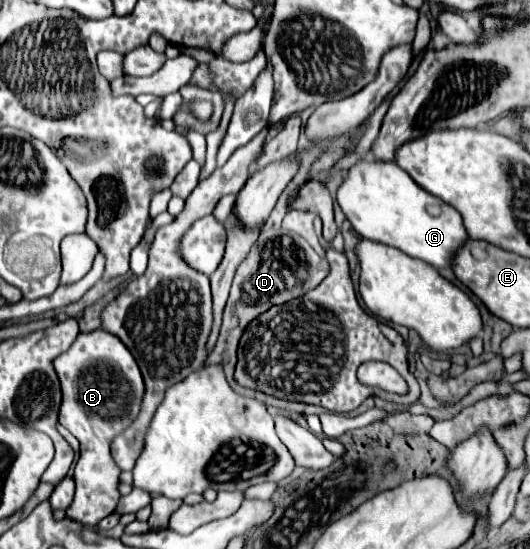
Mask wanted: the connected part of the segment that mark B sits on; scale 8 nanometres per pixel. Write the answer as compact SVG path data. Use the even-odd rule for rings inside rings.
M94 329L76 337L72 347L52 361L60 385L62 405L58 421L80 441L80 457L74 467L76 495L66 509L66 517L82 525L96 527L104 517L114 513L120 499L120 469L112 461L110 443L126 431L140 413L144 397L144 381L136 359L126 345L104 329Z

